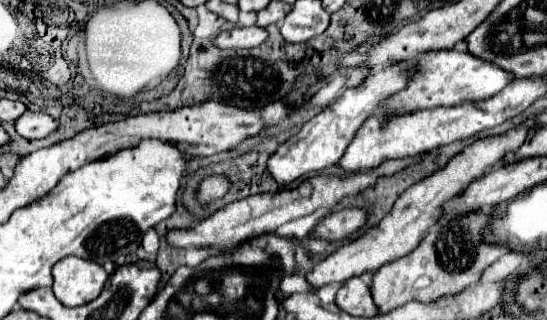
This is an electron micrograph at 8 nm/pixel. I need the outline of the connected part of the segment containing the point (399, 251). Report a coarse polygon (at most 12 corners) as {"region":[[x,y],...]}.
{"region":[[478,140],[306,274],[314,290],[410,254],[442,204],[526,140]]}

